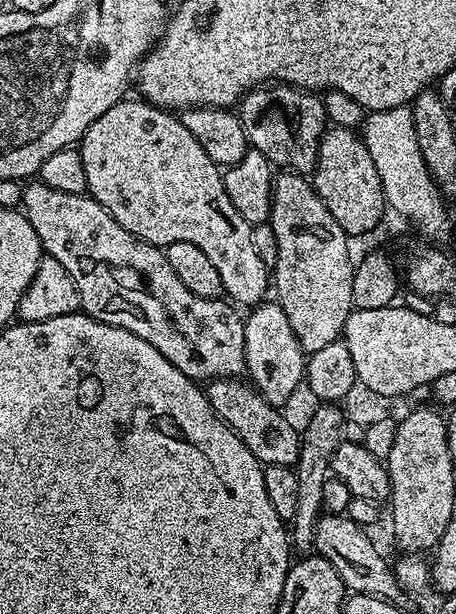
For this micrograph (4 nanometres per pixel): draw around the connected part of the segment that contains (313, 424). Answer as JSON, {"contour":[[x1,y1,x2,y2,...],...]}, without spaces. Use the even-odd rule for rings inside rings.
{"contour":[[332,403,319,404,318,409,311,415,306,429,301,432,302,445,298,456,298,464,295,468,297,482,299,484,299,500,296,507,296,515,290,522,290,538,291,544,295,550,306,549,302,551,310,551,314,548,315,525,323,512,323,487,326,478,329,476,329,460,334,453,338,442,341,441,341,426,344,420,343,412,339,406]]}

